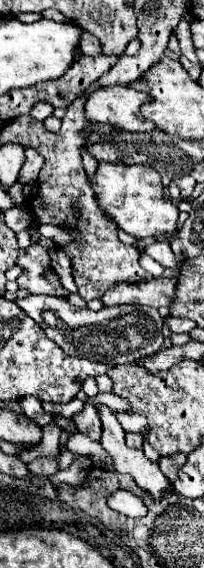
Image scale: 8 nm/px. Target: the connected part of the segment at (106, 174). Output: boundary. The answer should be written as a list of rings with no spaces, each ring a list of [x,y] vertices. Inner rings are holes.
[[[103,161],[97,165],[97,173],[93,179],[89,179],[89,183],[93,185],[97,203],[103,213],[125,233],[147,239],[151,235],[177,231],[177,205],[163,199],[161,175],[155,169],[143,165],[111,165]]]

